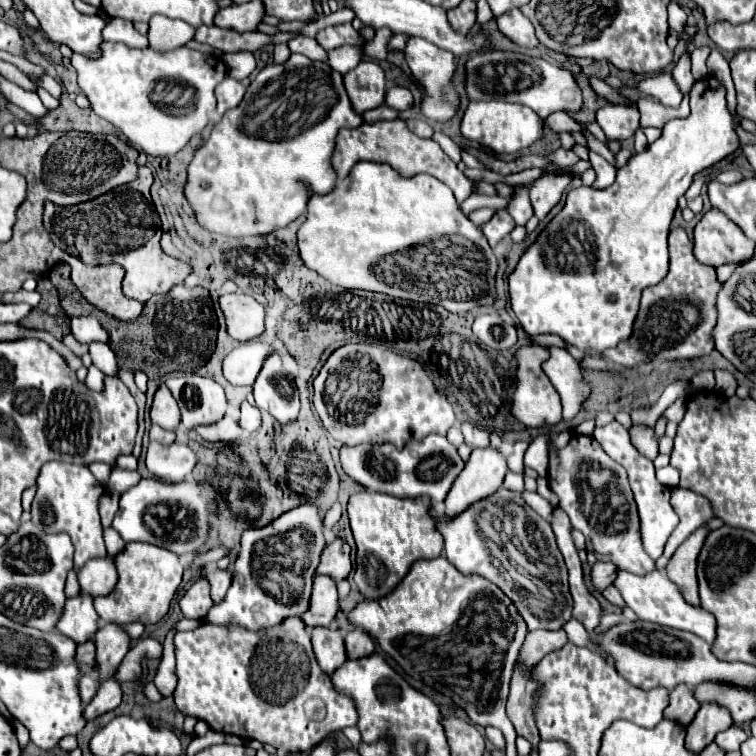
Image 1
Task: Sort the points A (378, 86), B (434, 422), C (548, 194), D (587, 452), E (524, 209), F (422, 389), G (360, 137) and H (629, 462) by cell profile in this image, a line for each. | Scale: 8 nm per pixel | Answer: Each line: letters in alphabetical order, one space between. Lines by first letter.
A
B F
C
D
E
G
H

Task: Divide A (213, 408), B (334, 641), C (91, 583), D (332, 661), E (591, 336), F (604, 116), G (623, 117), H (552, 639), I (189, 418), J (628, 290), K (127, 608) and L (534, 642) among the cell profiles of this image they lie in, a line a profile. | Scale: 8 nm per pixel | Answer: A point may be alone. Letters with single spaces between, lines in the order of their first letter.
A I
B D
C
E J
F G
H L
K

